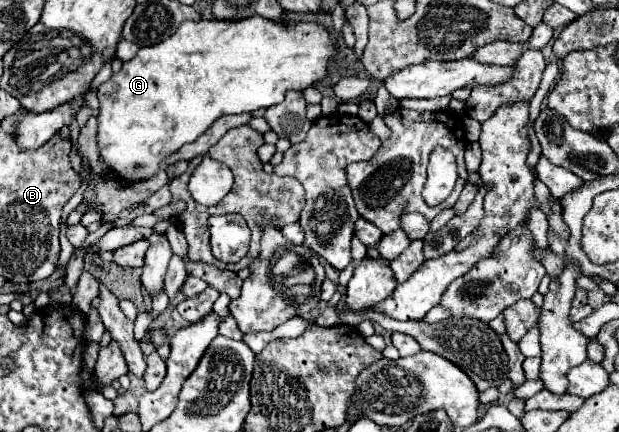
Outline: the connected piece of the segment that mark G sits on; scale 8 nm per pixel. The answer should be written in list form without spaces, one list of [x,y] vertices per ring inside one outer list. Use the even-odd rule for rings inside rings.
[[[251,16],[251,18],[243,18],[243,20],[235,20],[235,22],[227,22],[227,20],[187,20],[183,22],[177,32],[151,46],[151,48],[141,48],[129,62],[123,62],[123,68],[113,74],[105,84],[99,86],[97,98],[99,98],[99,148],[101,148],[101,160],[113,168],[117,172],[117,176],[121,176],[127,182],[135,182],[141,178],[151,178],[157,174],[159,164],[171,156],[173,152],[177,152],[183,144],[187,142],[195,142],[219,116],[223,114],[243,114],[243,112],[253,112],[257,108],[269,108],[273,104],[283,102],[285,92],[289,90],[305,90],[309,86],[317,86],[321,84],[327,76],[329,76],[329,68],[331,62],[337,60],[339,56],[339,48],[341,48],[341,40],[325,26],[319,24],[317,20],[311,18],[303,18],[303,20],[291,20],[291,22],[281,22],[281,20],[269,20],[269,18],[259,18],[259,16]]]

